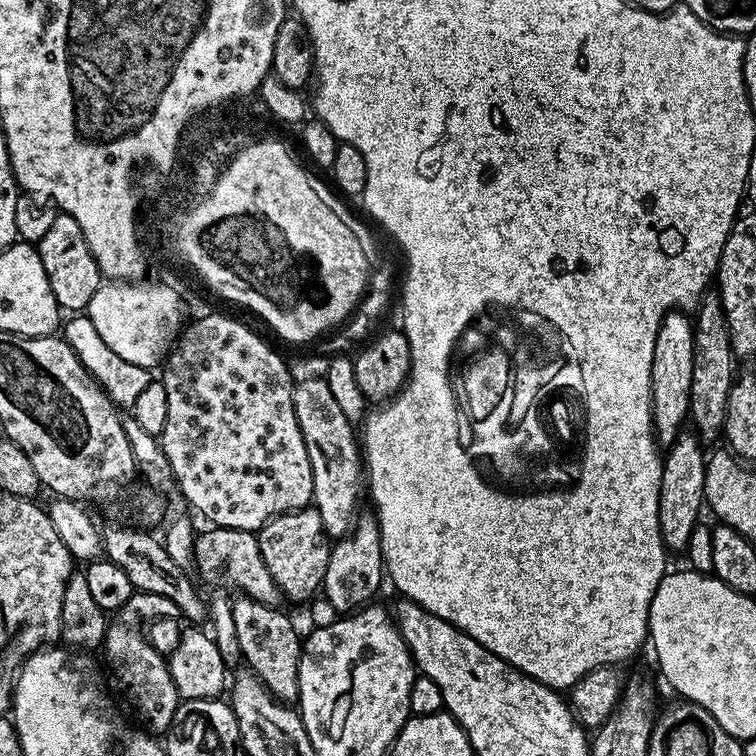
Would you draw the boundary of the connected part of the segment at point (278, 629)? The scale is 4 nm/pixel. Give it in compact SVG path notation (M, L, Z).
M243 594L231 601L234 627L243 663L264 683L266 690L281 702L292 702L299 697L298 666L302 651L301 633L296 633L290 617L280 608L271 608Z

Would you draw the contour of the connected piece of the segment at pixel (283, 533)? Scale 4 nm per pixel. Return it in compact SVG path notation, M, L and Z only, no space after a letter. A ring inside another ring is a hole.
M315 507L299 508L297 512L275 516L261 526L256 541L262 550L262 562L266 562L266 570L270 570L285 601L308 602L321 591L331 547L330 537L324 533L322 518L318 518Z

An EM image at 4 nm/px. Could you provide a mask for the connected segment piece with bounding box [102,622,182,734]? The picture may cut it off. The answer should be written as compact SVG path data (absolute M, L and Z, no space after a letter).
M116 622L108 625L108 632L102 645L103 652L104 660L108 663L117 686L124 691L125 698L140 715L139 723L152 734L167 732L182 702L174 686L174 678L170 678L167 659L148 641L147 635L141 629L139 632L132 624L116 624Z

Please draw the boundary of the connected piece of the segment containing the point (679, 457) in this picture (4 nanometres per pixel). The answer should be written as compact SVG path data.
M684 430L677 435L675 442L667 445L662 456L662 478L658 494L658 526L662 534L665 549L683 553L690 542L690 534L694 534L696 525L701 523L700 507L705 507L704 483L706 482L706 452L695 432Z

